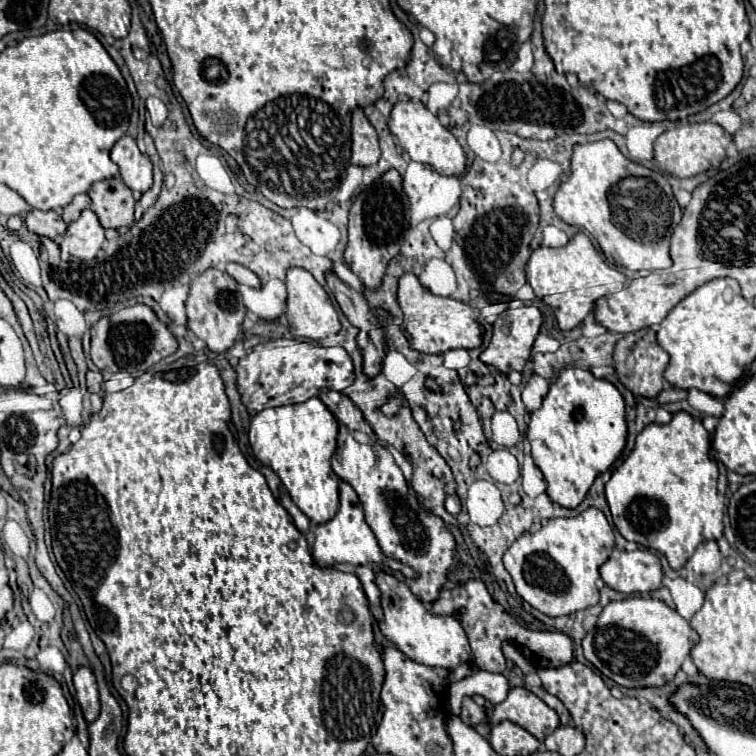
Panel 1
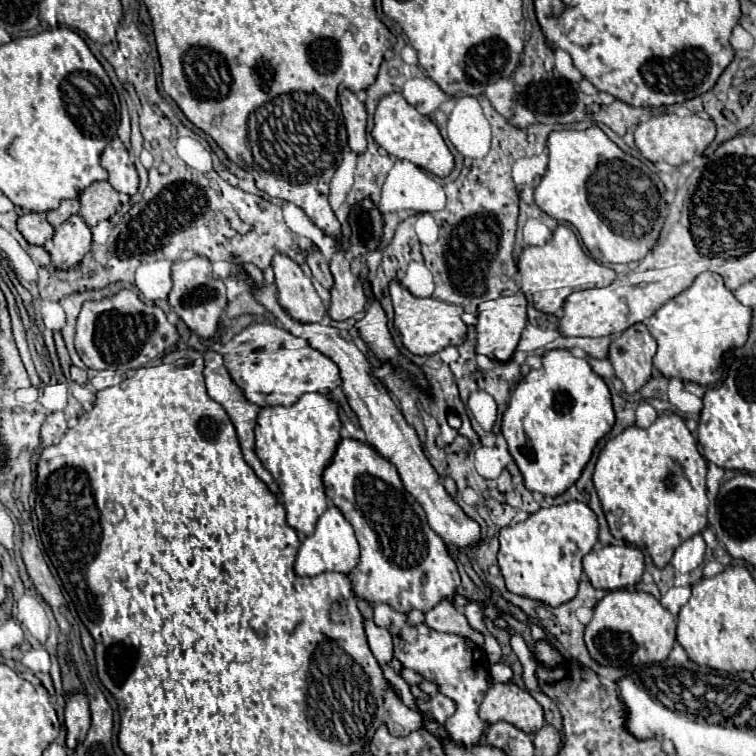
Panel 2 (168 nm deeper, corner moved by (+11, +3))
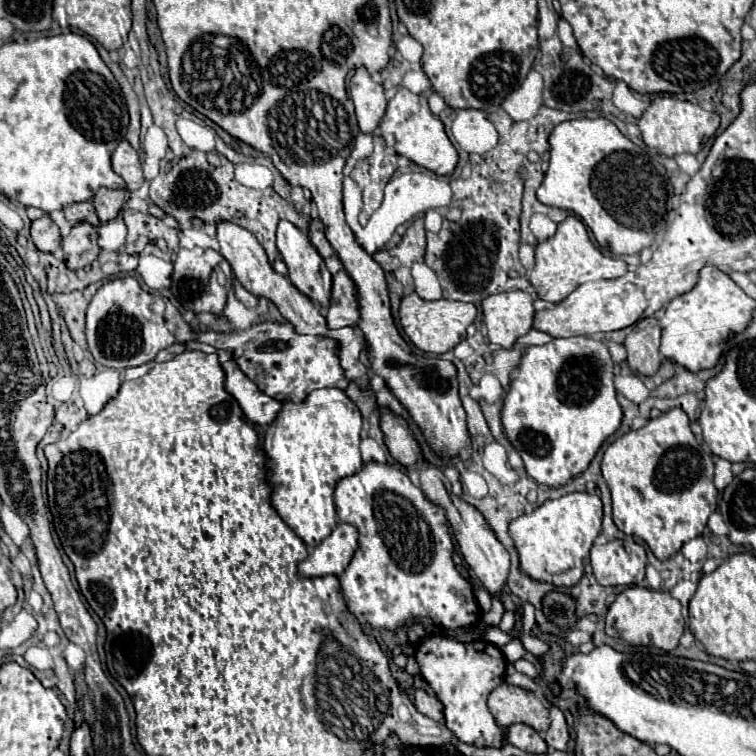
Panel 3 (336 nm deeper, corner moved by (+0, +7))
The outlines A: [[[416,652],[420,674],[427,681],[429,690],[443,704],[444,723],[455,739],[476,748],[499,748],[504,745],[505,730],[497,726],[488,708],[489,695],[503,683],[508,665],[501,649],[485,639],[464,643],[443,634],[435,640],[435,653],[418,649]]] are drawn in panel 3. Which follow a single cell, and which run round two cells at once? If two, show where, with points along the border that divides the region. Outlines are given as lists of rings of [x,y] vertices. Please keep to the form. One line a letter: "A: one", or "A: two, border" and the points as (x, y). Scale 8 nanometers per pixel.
A: one

